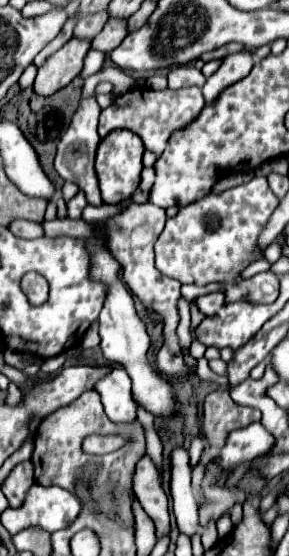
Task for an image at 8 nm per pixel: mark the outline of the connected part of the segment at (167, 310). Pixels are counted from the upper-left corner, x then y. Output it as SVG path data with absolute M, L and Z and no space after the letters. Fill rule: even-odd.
M126 201L126 203L130 207L126 207L120 215L108 219L102 227L104 237L108 241L108 249L120 261L124 283L130 287L130 291L134 295L138 295L146 307L150 307L154 313L158 313L164 319L163 346L156 357L158 370L172 377L178 377L178 375L186 377L190 371L196 373L196 369L186 367L186 361L180 355L180 345L178 345L178 335L176 335L176 327L178 327L178 321L180 321L178 307L176 307L178 297L180 297L180 281L164 277L154 265L154 243L164 229L166 213L164 213L162 207L156 207L152 203L146 203L146 205L136 205L132 201ZM182 367L184 367L184 371L182 371Z

